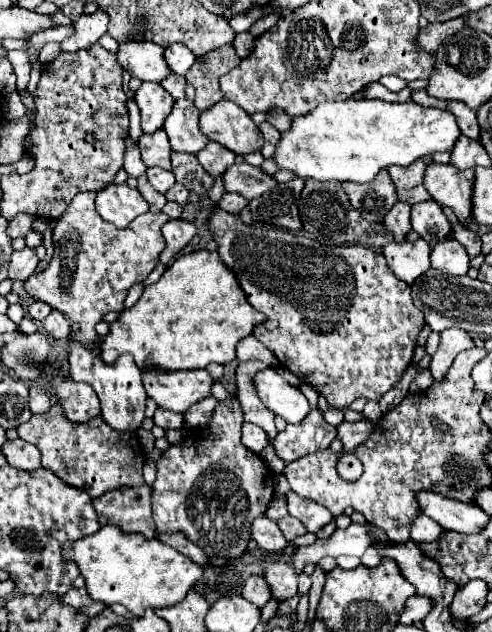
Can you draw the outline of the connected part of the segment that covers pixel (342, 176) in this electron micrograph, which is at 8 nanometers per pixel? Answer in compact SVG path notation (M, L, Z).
M347 99L339 103L321 103L303 117L293 117L291 127L281 133L273 159L279 169L287 169L301 179L317 181L351 181L351 183L371 183L375 175L391 165L411 165L415 159L437 153L451 151L457 137L461 135L455 117L441 109L425 109L411 103L387 103L377 99Z

